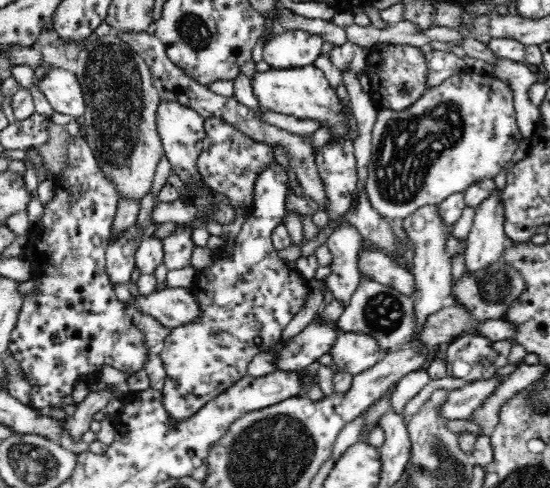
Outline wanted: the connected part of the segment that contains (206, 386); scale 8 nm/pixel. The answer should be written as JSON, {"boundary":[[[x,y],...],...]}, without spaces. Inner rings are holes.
{"boundary":[[[275,159],[259,176],[253,190],[253,206],[235,238],[233,250],[228,255],[224,249],[215,252],[213,264],[205,270],[197,271],[195,283],[191,286],[200,313],[190,323],[170,329],[164,340],[161,361],[167,373],[162,392],[163,406],[175,420],[187,420],[197,414],[209,400],[217,398],[226,388],[247,375],[249,362],[260,352],[269,351],[280,342],[283,330],[291,319],[307,304],[309,282],[295,266],[277,255],[272,241],[272,232],[283,223],[288,194],[288,172]]]}

